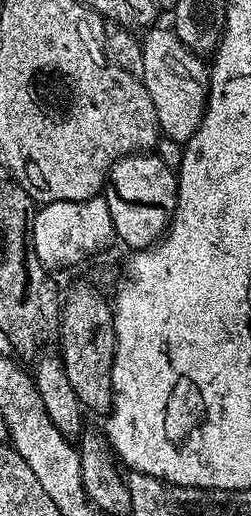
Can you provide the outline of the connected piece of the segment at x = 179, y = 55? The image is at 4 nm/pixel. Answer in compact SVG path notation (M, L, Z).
M153 26L141 40L143 50L143 66L145 74L143 83L147 94L151 94L151 102L155 102L155 118L159 118L159 126L166 137L184 146L199 130L203 122L205 104L209 101L209 68L206 61L193 52L174 34L172 27Z

